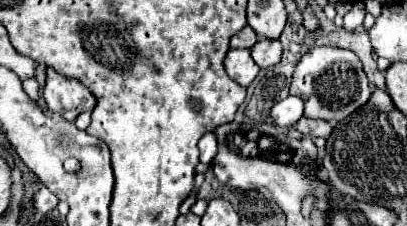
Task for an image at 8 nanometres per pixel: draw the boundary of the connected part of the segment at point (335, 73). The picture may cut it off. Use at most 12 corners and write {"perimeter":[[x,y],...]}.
{"perimeter":[[317,46],[289,92],[303,116],[345,120],[371,96],[351,50]]}

